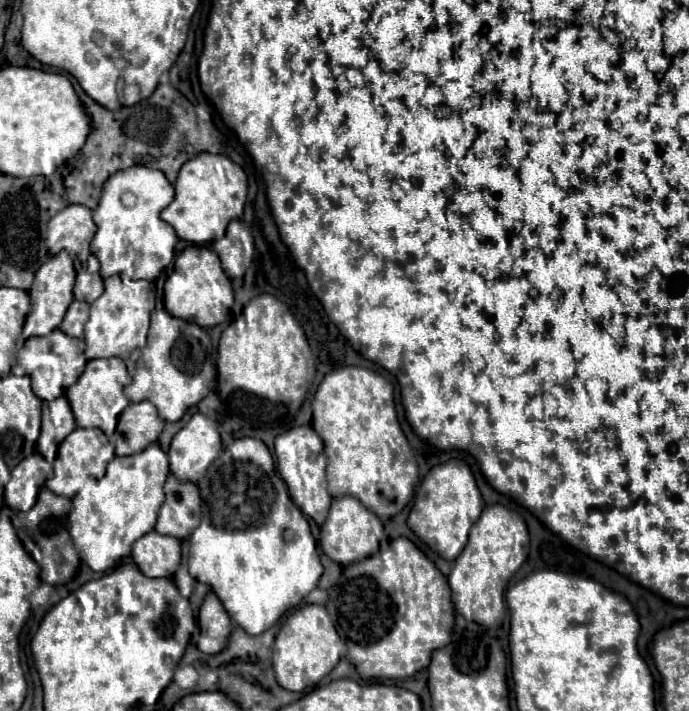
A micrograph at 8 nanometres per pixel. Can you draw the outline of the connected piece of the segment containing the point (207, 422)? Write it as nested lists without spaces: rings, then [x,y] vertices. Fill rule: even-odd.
[[[198,412],[170,442],[170,472],[184,482],[198,482],[220,452],[222,440],[216,422]]]

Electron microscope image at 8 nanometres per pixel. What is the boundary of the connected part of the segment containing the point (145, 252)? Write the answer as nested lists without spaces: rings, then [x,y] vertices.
[[[132,166],[132,168],[128,168],[128,170],[116,172],[116,174],[106,182],[104,192],[102,192],[102,196],[100,196],[100,202],[98,202],[98,208],[94,210],[94,222],[96,222],[96,226],[98,226],[98,232],[96,232],[96,236],[94,236],[94,240],[92,240],[92,246],[90,246],[92,254],[100,260],[100,276],[102,276],[102,278],[110,278],[110,276],[114,276],[114,274],[126,274],[128,278],[136,278],[136,280],[138,280],[138,278],[142,278],[142,280],[154,280],[154,278],[158,278],[158,274],[172,262],[172,258],[174,258],[174,246],[176,246],[176,242],[178,242],[176,232],[172,230],[172,226],[168,226],[168,224],[160,218],[160,212],[162,212],[172,200],[174,200],[174,188],[172,188],[172,184],[166,180],[166,176],[164,176],[160,170],[154,170],[154,168]]]

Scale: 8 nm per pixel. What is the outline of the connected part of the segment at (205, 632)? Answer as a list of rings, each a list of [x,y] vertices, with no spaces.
[[[208,592],[200,606],[198,625],[200,628],[198,648],[204,654],[218,654],[220,650],[226,648],[228,636],[232,632],[232,620],[214,592]]]

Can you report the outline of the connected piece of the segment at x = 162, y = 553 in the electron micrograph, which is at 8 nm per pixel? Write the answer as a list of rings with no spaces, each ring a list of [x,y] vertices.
[[[152,530],[132,544],[132,560],[144,576],[168,578],[180,564],[180,540]]]

